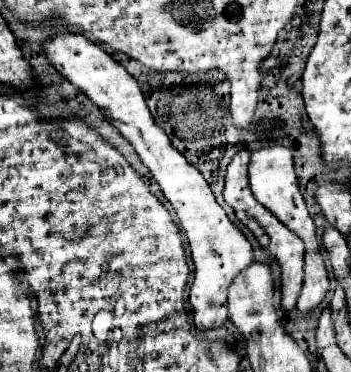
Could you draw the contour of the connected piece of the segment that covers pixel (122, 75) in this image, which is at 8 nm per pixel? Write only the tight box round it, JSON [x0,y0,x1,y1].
[46,31,254,329]

